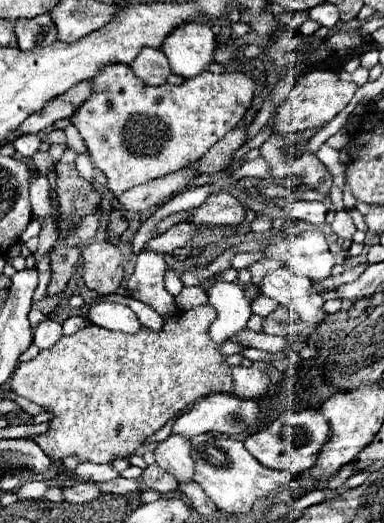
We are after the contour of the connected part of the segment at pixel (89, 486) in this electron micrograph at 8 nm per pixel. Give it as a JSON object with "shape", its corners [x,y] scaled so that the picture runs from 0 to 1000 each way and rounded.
{"shape":[[[221,922],[221,925],[190,929],[190,933],[164,933],[164,948],[169,948],[174,960],[211,964],[211,960],[237,960],[237,956],[258,952],[263,937],[247,922]]]}

